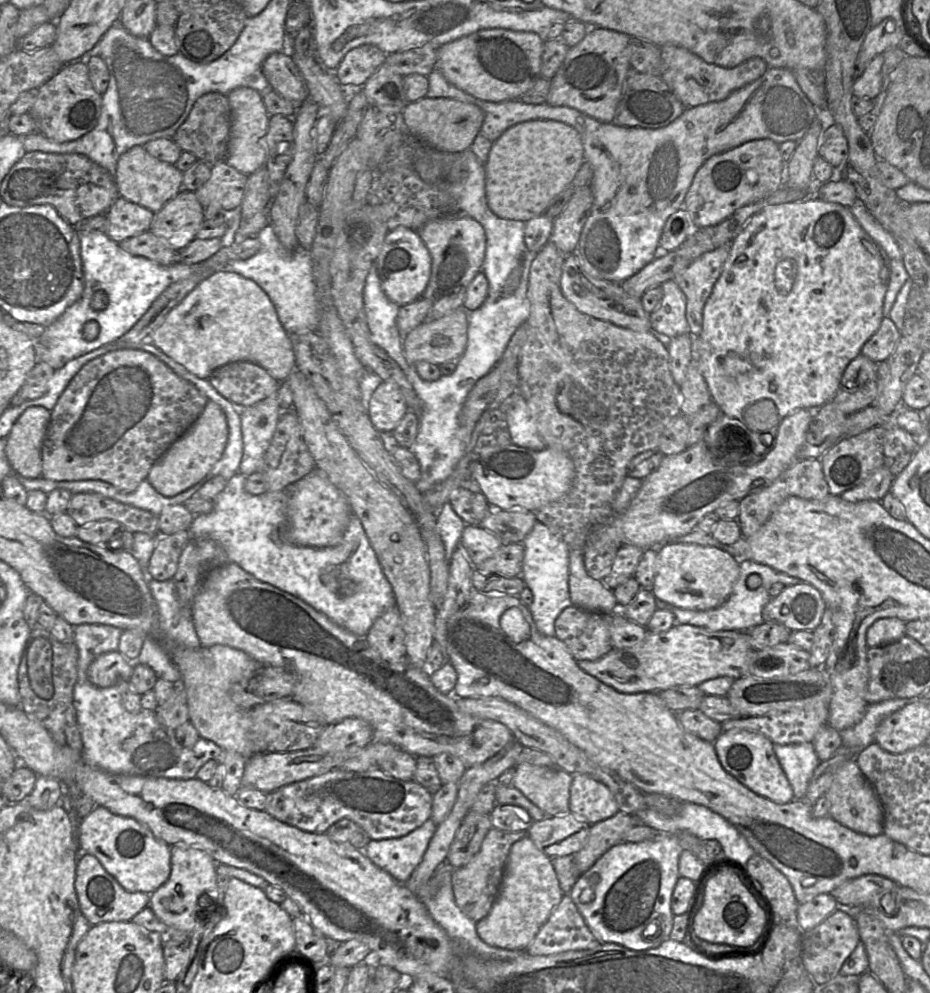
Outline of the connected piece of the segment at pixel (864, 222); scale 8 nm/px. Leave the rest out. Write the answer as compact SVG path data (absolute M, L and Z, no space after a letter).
M861 200L849 208L862 229L884 249L890 260L902 259L902 252L893 236L870 214Z

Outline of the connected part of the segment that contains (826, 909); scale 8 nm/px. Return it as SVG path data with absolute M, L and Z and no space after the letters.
M822 893L811 900L798 905L795 923L801 931L808 931L839 908L837 900L831 893Z

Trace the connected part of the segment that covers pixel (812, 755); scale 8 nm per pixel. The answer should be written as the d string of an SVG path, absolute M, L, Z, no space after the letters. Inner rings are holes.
M812 742L780 745L773 743L776 758L797 800L805 799L808 784L820 760Z

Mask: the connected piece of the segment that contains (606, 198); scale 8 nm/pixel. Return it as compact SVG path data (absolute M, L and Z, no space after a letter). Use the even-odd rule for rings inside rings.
M770 68L757 80L731 93L726 99L696 107L688 107L674 121L660 128L619 126L598 121L568 106L547 103L528 104L520 100L490 102L477 99L454 86L434 69L428 76L429 98L451 98L480 107L484 120L480 133L494 142L508 128L528 120L550 119L567 123L580 134L584 147L584 161L593 169L591 188L594 201L581 232L576 254L583 261L584 270L594 278L622 283L638 273L658 254L658 243L668 217L683 206L684 197L697 170L711 156L728 151L751 140L771 139L777 144L801 140L818 117L816 108L799 87L791 70Z

